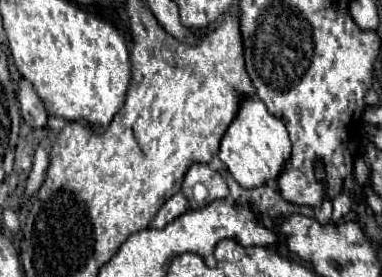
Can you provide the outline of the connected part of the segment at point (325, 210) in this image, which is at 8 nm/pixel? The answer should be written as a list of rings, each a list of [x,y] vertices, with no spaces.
[[[328,194],[324,196],[322,206],[316,210],[316,218],[318,218],[318,222],[328,222],[332,218],[332,200]]]

